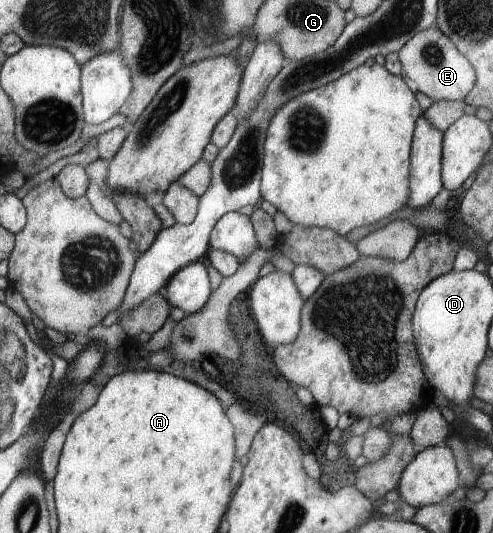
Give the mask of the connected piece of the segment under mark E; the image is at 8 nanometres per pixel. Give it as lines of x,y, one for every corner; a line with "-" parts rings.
436,25
412,36
398,53
403,63
404,76
411,78
419,91
434,101
464,100
476,85
476,69
472,62
461,54
456,43

